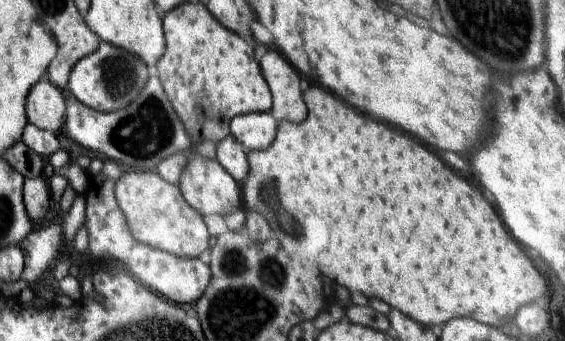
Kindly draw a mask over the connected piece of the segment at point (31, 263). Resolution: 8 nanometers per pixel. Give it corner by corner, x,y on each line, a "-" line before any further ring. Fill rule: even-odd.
57,220
41,230
31,231
21,240
19,248
26,256
26,268
21,279
28,284
43,276
48,268
52,268
57,259
61,246
64,246
62,220

